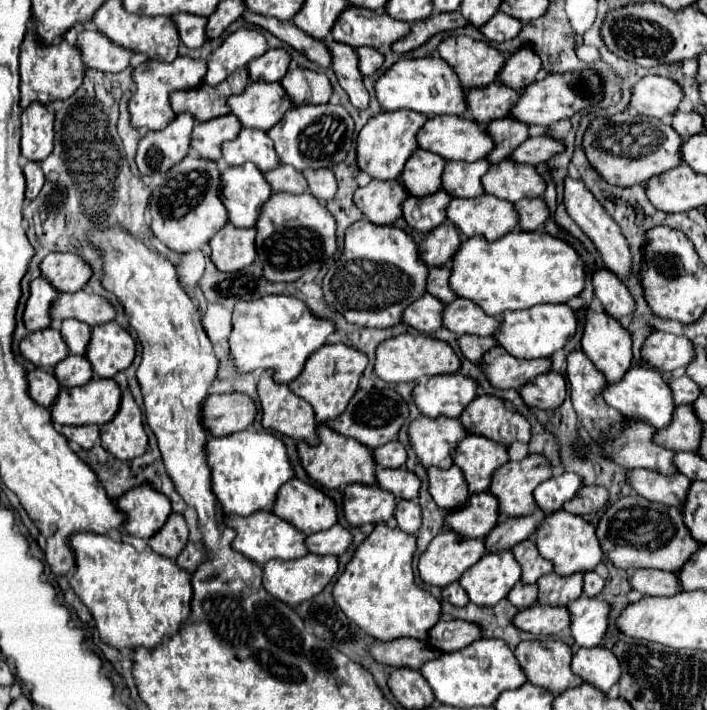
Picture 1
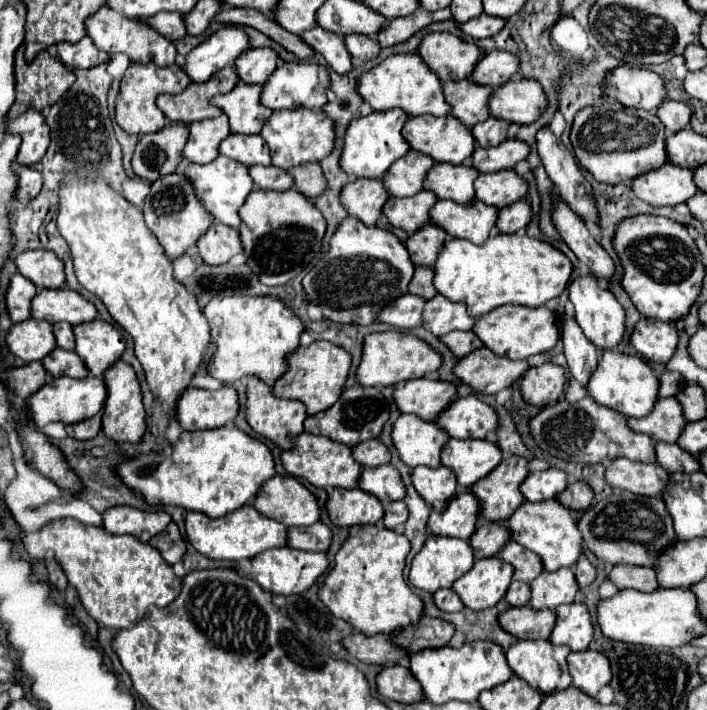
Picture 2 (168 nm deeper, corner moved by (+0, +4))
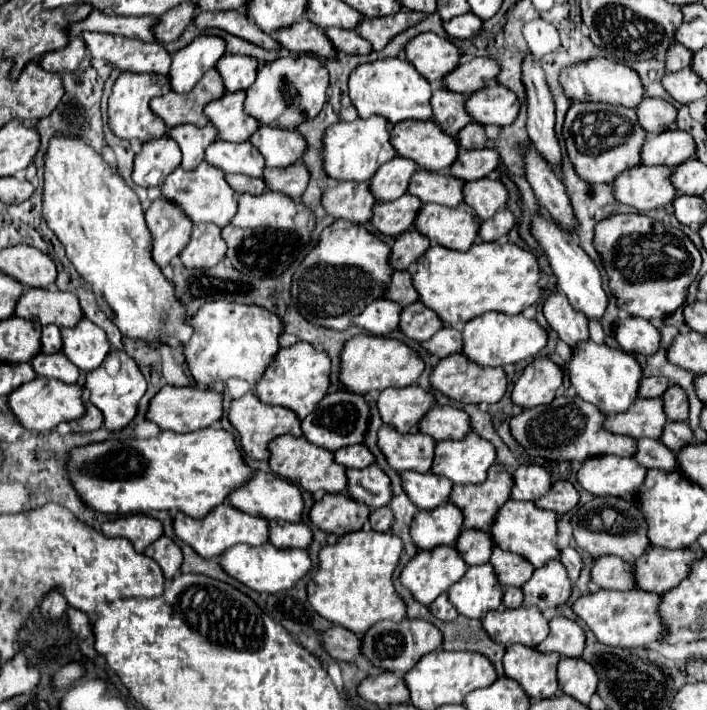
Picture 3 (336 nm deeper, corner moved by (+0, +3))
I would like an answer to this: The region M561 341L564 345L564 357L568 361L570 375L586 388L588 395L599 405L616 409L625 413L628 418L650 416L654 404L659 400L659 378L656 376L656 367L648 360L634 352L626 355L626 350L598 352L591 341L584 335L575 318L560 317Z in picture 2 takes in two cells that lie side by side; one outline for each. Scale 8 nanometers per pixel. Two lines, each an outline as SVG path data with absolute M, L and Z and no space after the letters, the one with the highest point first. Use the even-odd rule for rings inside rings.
M560 317L561 341L564 345L564 357L568 361L570 375L587 388L590 377L594 373L600 352L596 350L591 341L584 335L575 318L566 319Z
M626 350L601 352L598 365L590 377L587 385L588 395L599 405L616 409L620 413L625 413L628 418L641 418L650 416L653 412L654 404L659 400L659 378L656 376L656 367L648 360L634 352L626 355Z

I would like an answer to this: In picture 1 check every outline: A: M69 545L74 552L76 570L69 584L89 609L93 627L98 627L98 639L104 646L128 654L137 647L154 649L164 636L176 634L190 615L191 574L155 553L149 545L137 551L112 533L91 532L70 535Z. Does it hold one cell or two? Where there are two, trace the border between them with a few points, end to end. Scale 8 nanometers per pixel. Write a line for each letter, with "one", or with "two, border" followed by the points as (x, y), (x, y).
A: one

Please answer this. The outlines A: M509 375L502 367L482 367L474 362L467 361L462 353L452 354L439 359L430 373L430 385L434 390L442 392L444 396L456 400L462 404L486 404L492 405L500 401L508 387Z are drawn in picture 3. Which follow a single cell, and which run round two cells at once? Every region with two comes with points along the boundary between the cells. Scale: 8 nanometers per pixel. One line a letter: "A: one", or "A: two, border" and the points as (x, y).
A: one

